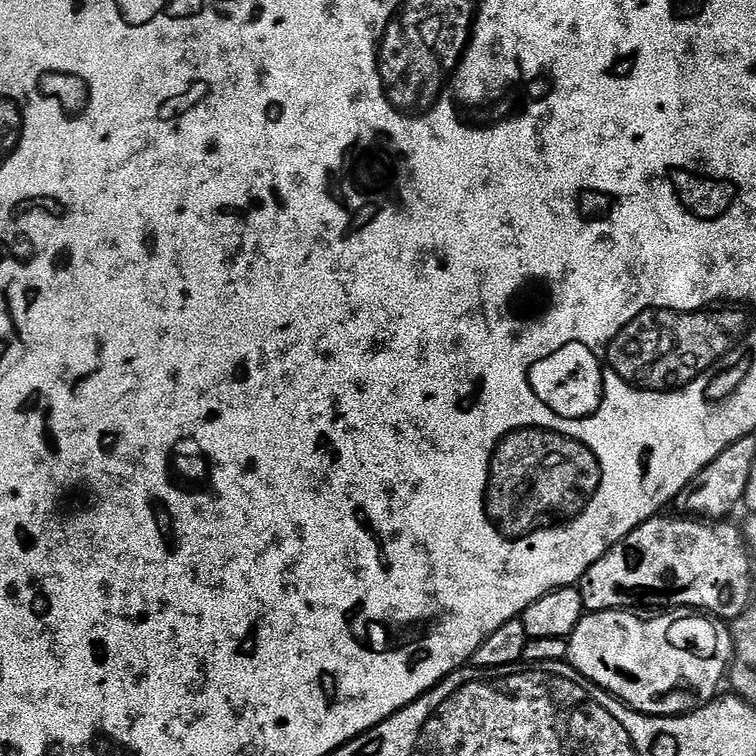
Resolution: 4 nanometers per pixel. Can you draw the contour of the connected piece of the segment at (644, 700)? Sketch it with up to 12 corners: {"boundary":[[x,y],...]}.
{"boundary":[[590,612],[567,663],[647,716],[717,699],[732,634],[704,614]]}

